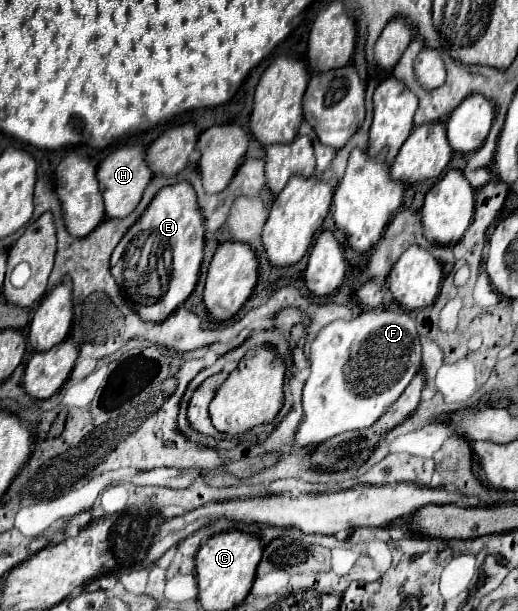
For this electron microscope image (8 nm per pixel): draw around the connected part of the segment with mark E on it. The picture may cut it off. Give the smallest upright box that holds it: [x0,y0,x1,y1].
[111,181,205,323]

